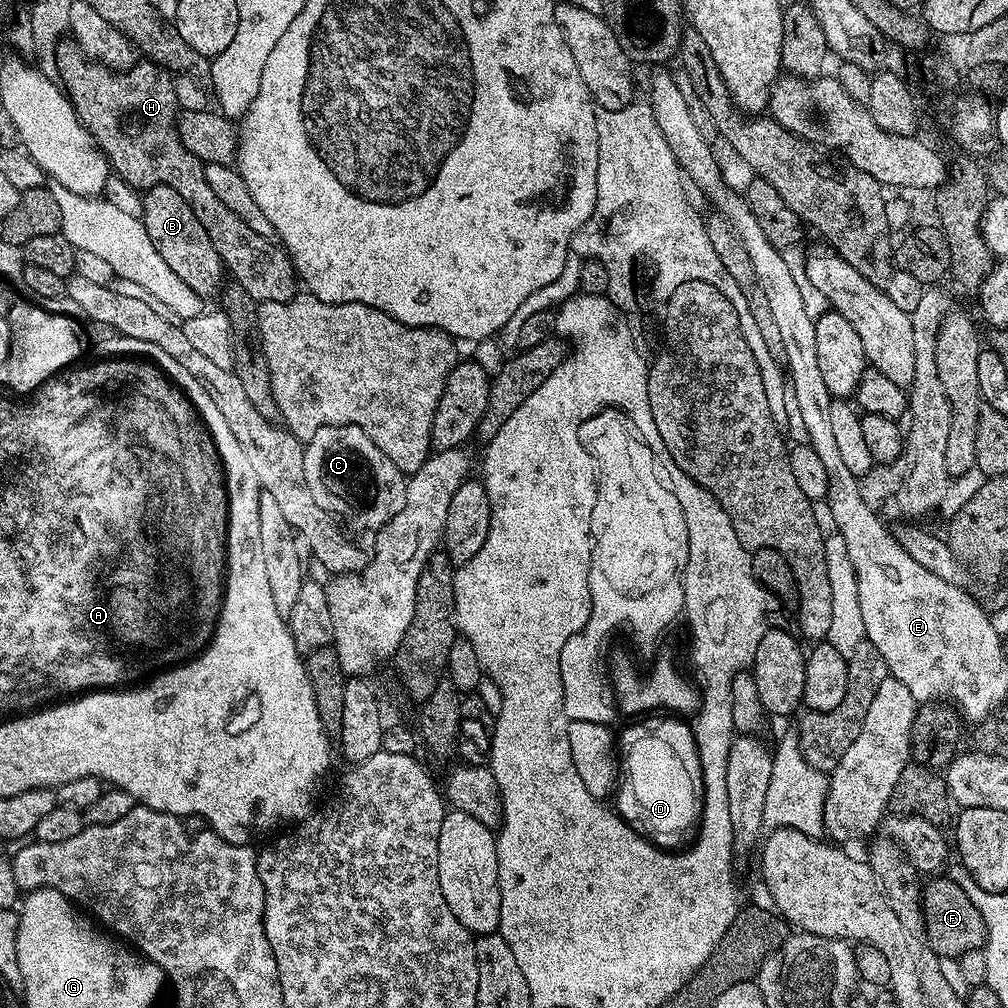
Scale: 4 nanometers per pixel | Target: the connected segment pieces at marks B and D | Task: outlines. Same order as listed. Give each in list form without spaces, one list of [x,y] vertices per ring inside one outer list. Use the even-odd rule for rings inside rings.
[[[165,184],[147,189],[143,196],[142,219],[146,226],[146,234],[150,234],[150,242],[154,242],[166,266],[170,266],[170,270],[174,270],[174,274],[178,274],[178,278],[182,278],[182,282],[186,282],[186,286],[194,290],[194,294],[205,298],[211,298],[212,295],[215,297],[225,283],[226,269],[218,250],[214,250],[214,242],[210,242],[210,234],[206,234],[194,210],[186,206],[186,198],[182,198],[178,190]]]
[[[656,714],[632,722],[618,736],[615,811],[639,836],[665,850],[680,850],[691,845],[704,819],[704,775],[696,734],[691,723],[683,724],[680,720],[683,719],[672,714]]]

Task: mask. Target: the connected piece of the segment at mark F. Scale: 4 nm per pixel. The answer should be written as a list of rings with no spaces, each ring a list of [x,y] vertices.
[[[937,875],[923,885],[922,903],[924,905],[924,936],[928,940],[927,947],[941,958],[959,958],[963,952],[983,949],[988,941],[986,922],[982,922],[982,914],[978,914],[978,906],[958,886],[951,875]]]

